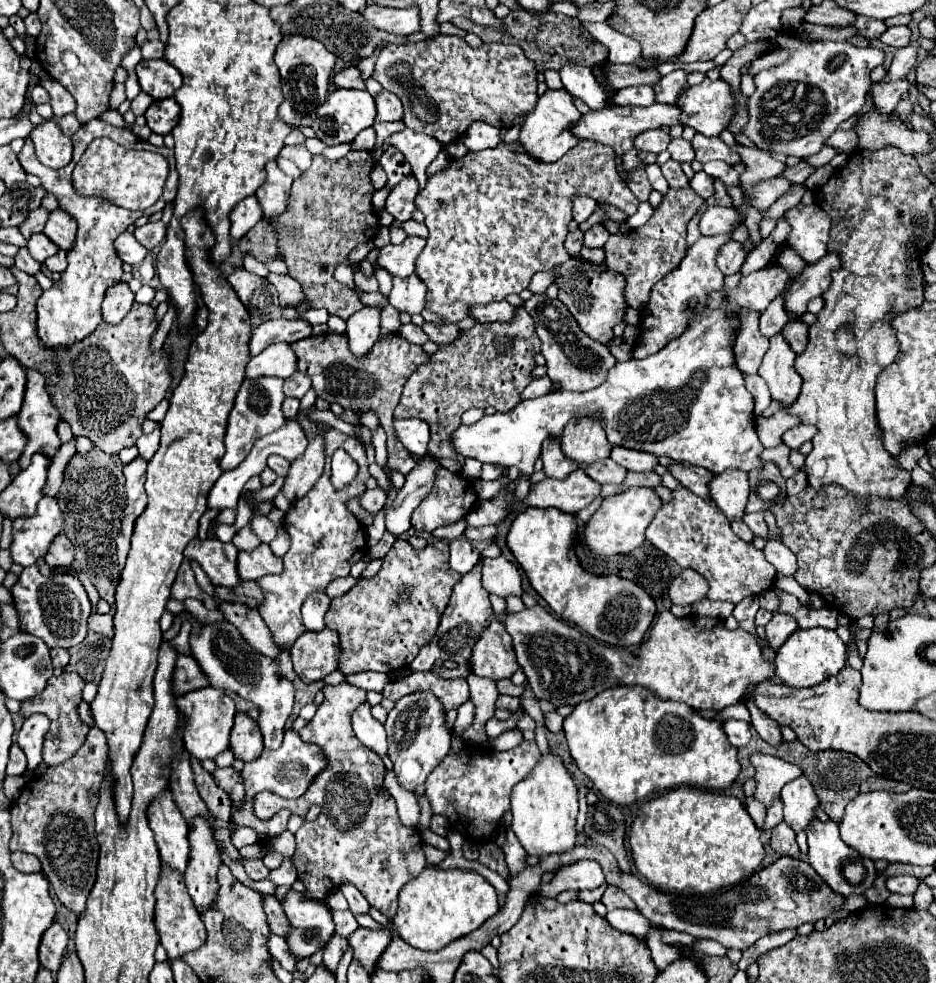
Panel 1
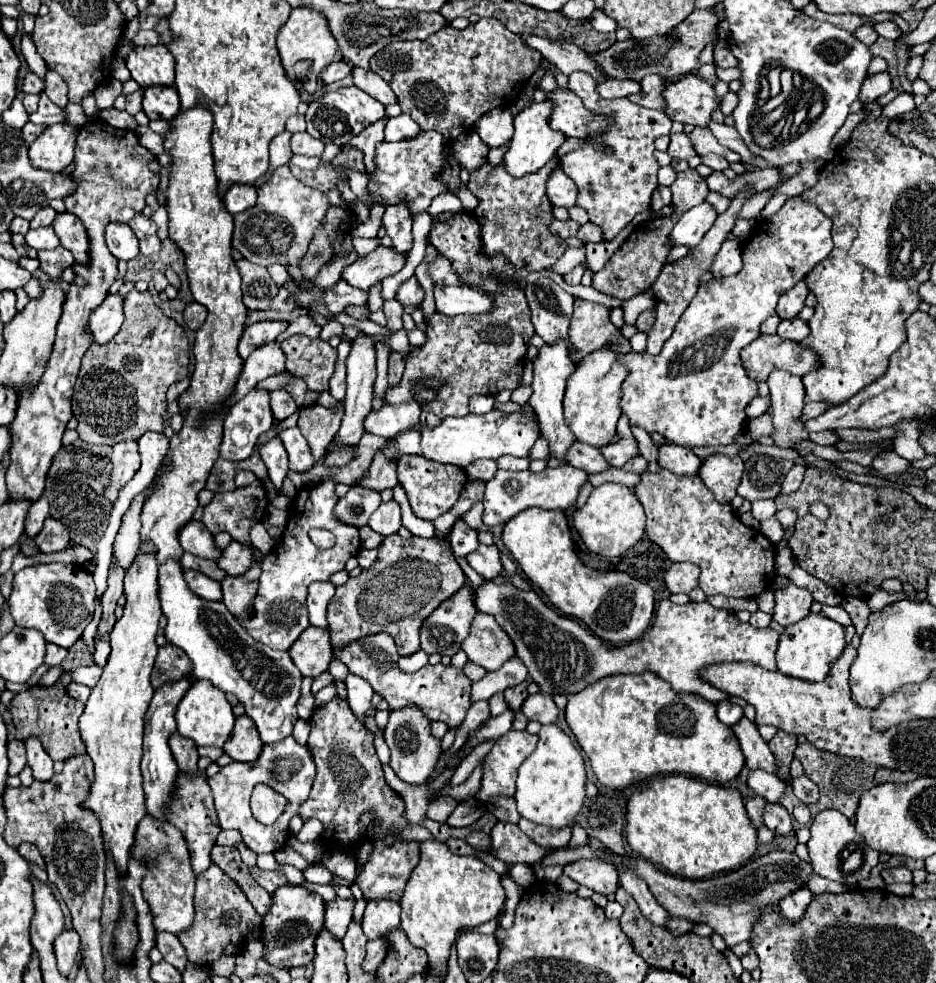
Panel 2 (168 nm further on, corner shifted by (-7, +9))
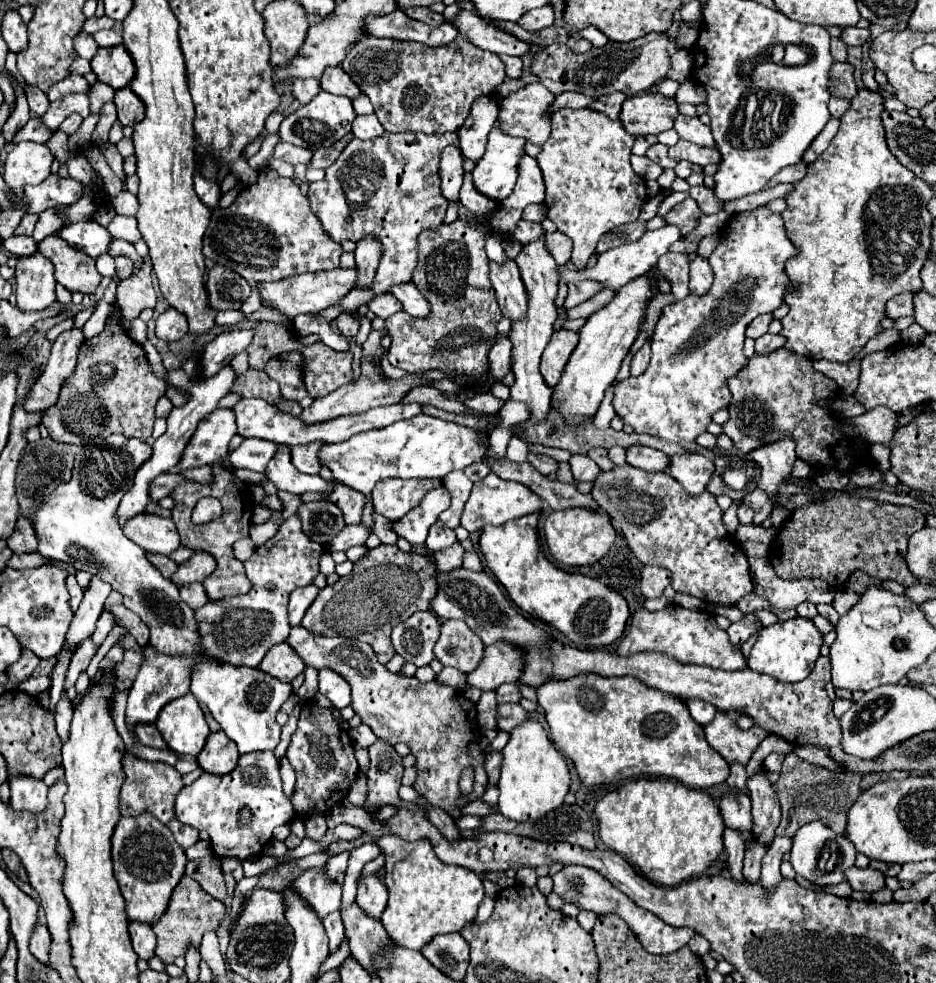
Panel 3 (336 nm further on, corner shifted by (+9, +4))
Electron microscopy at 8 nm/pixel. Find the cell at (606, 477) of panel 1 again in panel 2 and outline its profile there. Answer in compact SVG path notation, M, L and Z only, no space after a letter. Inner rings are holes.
M574 442L572 448L568 450L568 464L582 468L588 474L596 474L596 472L604 472L604 470L612 468L598 448L592 448L592 446L580 444L580 442Z

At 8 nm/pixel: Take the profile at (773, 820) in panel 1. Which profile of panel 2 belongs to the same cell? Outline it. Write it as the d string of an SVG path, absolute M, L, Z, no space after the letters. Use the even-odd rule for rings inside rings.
M752 770L748 776L748 786L762 798L766 798L772 804L778 804L780 798L786 792L786 784L780 782L776 778L776 774L768 774L768 772L760 772L760 770Z

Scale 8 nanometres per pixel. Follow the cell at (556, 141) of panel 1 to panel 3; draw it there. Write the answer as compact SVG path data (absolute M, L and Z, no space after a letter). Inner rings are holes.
M498 125L492 129L486 153L472 171L472 181L480 195L500 203L512 193L516 185L516 161L520 161L524 153L524 143L526 141L500 133Z

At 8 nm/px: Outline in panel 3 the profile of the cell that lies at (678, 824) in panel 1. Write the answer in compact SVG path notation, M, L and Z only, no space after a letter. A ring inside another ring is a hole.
M632 779L620 785L618 789L606 793L598 799L594 807L594 817L598 819L598 837L600 841L622 855L630 865L634 865L648 881L656 885L678 885L686 879L702 875L716 857L724 851L722 833L724 821L714 799L692 787L684 787L674 779Z

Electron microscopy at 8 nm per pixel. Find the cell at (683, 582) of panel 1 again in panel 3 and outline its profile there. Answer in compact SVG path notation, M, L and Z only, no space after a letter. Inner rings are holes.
M644 565L640 573L640 591L646 599L656 599L662 595L664 587L670 585L670 573L662 567Z

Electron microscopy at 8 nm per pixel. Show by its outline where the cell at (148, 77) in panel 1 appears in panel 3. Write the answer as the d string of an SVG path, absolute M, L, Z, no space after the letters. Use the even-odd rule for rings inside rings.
M122 45L98 49L98 53L90 59L90 67L96 73L98 81L114 89L126 87L128 81L132 81L134 77L132 57Z

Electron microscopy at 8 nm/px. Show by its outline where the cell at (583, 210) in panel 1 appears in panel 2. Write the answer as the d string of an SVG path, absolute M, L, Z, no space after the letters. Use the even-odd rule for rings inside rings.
M562 170L552 172L550 180L548 180L548 198L552 200L554 206L564 206L564 208L572 208L578 206L578 188L574 184L572 178L568 178Z

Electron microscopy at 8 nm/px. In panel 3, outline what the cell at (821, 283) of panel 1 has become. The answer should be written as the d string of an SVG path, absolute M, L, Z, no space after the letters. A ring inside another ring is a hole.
M768 313L768 315L760 315L760 317L756 317L750 325L748 325L748 329L746 329L746 337L750 337L750 339L758 339L758 337L762 337L766 331L768 331L768 323L772 321L772 315Z

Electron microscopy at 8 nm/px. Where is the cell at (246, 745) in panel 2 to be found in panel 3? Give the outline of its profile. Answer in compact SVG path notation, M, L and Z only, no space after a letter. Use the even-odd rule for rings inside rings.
M222 731L210 733L204 749L200 751L200 755L196 759L198 759L198 765L202 771L214 773L214 775L226 775L238 763L236 743L230 741Z

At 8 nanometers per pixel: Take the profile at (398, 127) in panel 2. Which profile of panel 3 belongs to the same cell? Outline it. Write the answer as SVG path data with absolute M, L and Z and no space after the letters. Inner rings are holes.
M358 115L352 123L352 135L358 139L380 137L380 133L384 133L384 129L374 115Z

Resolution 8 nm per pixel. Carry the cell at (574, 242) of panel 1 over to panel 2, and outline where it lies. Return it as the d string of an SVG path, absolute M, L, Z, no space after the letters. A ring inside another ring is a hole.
M554 220L554 222L550 224L550 230L552 230L554 234L560 234L560 236L566 240L566 238L576 236L576 232L580 230L580 224L574 222L574 220L566 220L566 222L562 222L562 220Z

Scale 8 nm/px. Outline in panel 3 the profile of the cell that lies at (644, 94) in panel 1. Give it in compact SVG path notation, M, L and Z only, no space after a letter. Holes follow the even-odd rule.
M562 93L562 95L558 95L552 101L552 105L550 105L550 109L548 109L546 115L552 115L552 113L556 113L560 109L566 109L566 107L570 107L570 109L584 109L592 101L594 101L592 97L584 97L582 93Z

